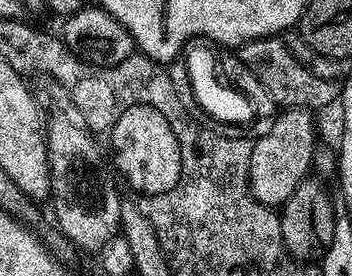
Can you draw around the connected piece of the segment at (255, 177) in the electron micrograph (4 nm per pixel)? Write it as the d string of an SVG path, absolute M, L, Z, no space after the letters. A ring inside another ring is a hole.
M290 107L280 112L281 116L273 119L271 129L266 135L256 137L253 152L251 153L251 165L249 166L249 189L252 191L258 203L264 207L280 208L295 193L302 179L310 174L309 166L313 163L313 146L317 143L317 131L313 128L312 110L304 107Z

